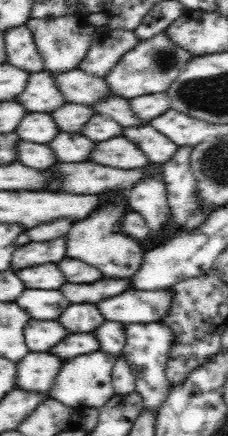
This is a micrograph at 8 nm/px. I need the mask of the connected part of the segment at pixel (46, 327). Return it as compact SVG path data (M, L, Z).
M30 318L23 334L30 352L48 352L67 335L58 321L34 321Z

